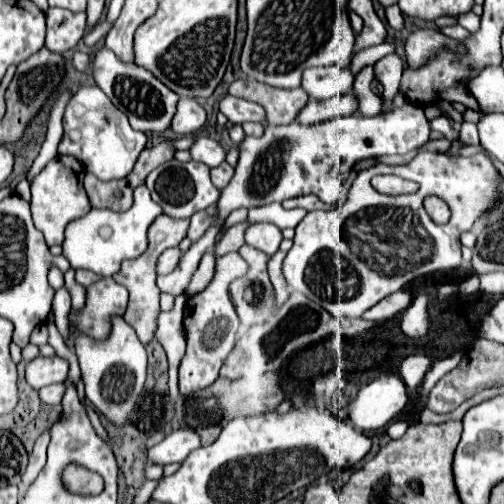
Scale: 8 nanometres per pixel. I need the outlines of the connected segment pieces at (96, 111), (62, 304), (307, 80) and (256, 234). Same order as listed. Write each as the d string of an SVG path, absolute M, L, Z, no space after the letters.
M88 85L80 87L68 101L64 113L64 135L58 145L58 153L74 155L86 167L86 171L94 173L102 181L110 181L126 177L132 171L132 165L136 163L136 157L140 155L140 149L144 149L146 141L148 137L128 125L124 113L120 113L120 109L108 101L100 87Z
M62 287L56 291L52 301L52 315L56 321L56 327L62 335L64 341L68 341L68 315L70 315L70 301L68 301L68 291Z
M338 65L310 67L302 75L302 89L310 99L330 99L352 91L354 75Z
M252 223L246 229L244 239L246 239L246 243L250 247L256 247L256 249L268 253L268 255L274 255L278 251L278 247L280 247L282 233L272 223Z

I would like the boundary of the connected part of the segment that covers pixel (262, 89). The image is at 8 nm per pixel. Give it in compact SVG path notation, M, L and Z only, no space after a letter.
M238 79L230 85L230 95L254 101L264 107L266 119L264 125L288 125L296 119L298 109L308 101L302 89L276 89L254 79Z

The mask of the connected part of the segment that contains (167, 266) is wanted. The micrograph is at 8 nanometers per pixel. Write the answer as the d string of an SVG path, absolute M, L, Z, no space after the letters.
M172 247L172 249L166 249L160 257L158 257L158 261L156 261L156 275L166 275L166 273L170 273L174 267L176 267L176 261L180 261L180 251L176 249L176 247Z

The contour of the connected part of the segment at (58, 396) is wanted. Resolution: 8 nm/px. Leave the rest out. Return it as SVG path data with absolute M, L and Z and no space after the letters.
M56 383L56 385L48 385L48 387L42 387L38 391L40 395L40 401L46 403L46 405L58 405L62 401L62 395L64 395L64 385L62 383Z

